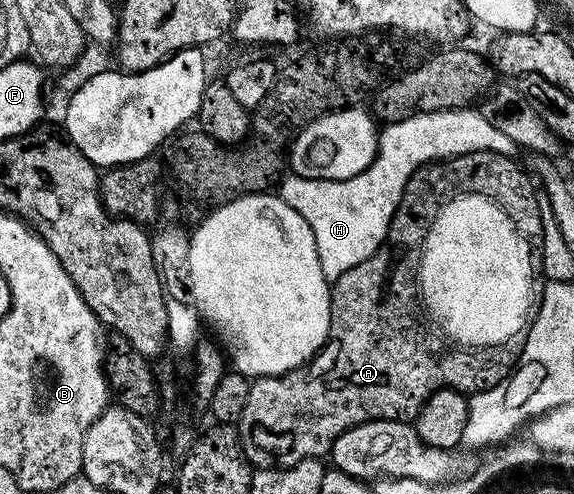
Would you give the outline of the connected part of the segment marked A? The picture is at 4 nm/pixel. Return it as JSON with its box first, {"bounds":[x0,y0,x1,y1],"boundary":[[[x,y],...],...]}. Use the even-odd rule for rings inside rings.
{"bounds":[238,152,542,468],"boundary":[[[466,152],[443,161],[430,162],[413,173],[390,221],[384,245],[361,264],[347,269],[331,284],[328,342],[308,360],[306,366],[295,367],[293,371],[281,375],[261,375],[251,380],[246,405],[238,420],[238,430],[244,455],[253,468],[287,468],[298,465],[303,459],[320,459],[331,452],[332,443],[346,433],[346,429],[375,419],[411,424],[434,393],[459,391],[471,397],[479,391],[501,386],[502,381],[516,370],[518,351],[512,345],[477,347],[474,353],[462,353],[466,355],[439,355],[440,347],[432,336],[433,328],[424,319],[425,324],[420,320],[422,311],[418,306],[417,282],[420,251],[427,231],[434,224],[440,207],[458,195],[480,194],[492,199],[509,215],[510,221],[529,243],[542,243],[542,199],[529,172],[515,161],[513,156],[500,152]]]}

